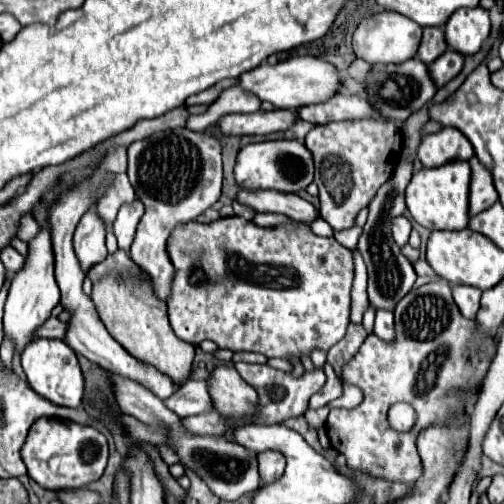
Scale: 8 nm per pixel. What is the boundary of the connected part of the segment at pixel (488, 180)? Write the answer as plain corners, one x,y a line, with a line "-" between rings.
474,156
470,160
472,168
472,184
470,184
470,216
486,210
494,202
498,202
498,194
492,184
492,174
486,166
480,166
480,160

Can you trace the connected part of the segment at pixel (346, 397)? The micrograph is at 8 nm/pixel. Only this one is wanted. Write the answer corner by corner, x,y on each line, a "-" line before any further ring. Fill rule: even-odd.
343,382
343,394
340,398
333,400
328,404
331,409
332,406
344,406
345,408
354,408
358,406
363,400
361,390
354,385

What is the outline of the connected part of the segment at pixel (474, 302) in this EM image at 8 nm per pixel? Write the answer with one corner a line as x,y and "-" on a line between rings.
452,286
452,294
454,294
454,302
458,304
460,312
466,318
474,318
480,308
482,290
474,288
474,286

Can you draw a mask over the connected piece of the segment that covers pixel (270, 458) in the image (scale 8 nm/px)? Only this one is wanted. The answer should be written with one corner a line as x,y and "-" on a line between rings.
266,450
266,452
258,454
258,466
260,466
262,482
274,482
276,478
280,478
280,474
284,474
286,460
280,452

